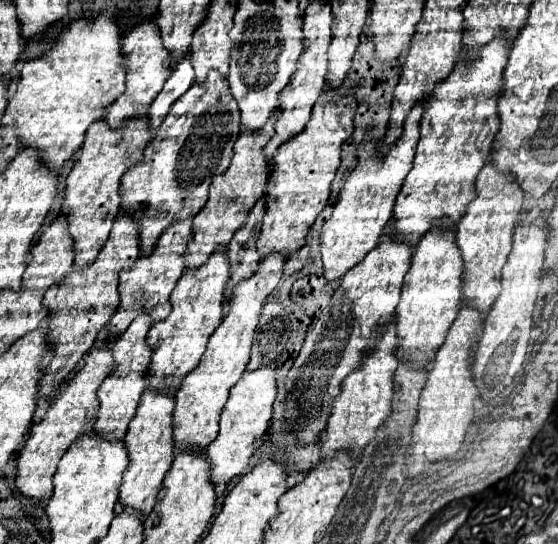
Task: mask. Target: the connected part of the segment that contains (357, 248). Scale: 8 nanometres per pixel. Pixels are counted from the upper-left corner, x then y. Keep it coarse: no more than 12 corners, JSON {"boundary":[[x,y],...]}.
{"boundary":[[423,102],[387,152],[367,130],[321,230],[325,278],[377,246],[413,166]]}

